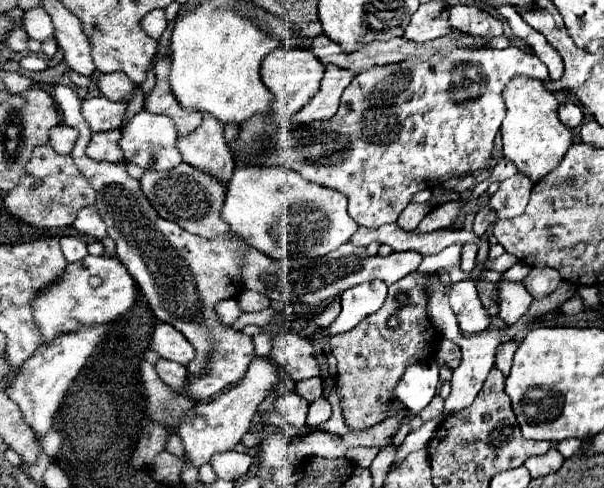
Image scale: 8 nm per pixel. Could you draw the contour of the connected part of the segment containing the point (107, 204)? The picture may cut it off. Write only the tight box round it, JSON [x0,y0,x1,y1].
[55,85,255,401]

